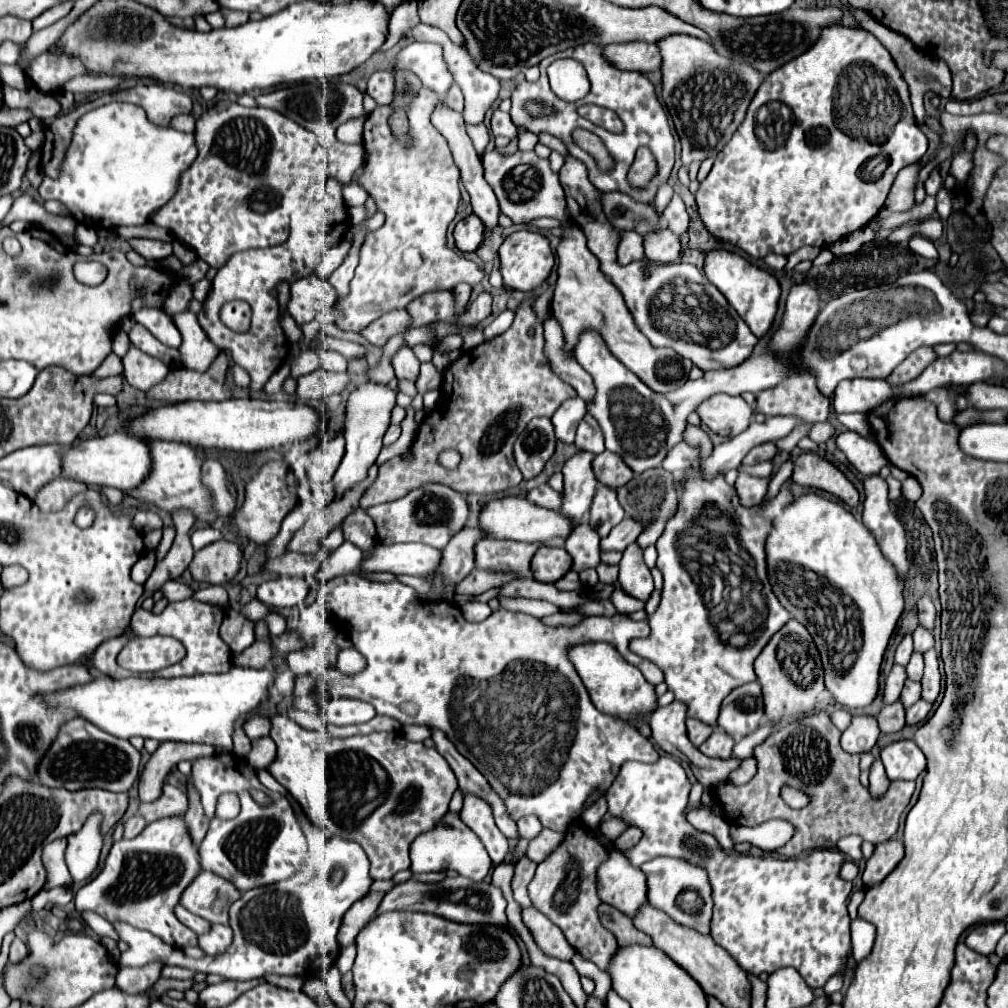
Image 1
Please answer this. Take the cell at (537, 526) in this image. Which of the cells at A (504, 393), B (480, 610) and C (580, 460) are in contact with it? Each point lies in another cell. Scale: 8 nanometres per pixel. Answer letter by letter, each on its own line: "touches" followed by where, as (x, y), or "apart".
A: touches (497, 495)
B: apart
C: touches (566, 517)

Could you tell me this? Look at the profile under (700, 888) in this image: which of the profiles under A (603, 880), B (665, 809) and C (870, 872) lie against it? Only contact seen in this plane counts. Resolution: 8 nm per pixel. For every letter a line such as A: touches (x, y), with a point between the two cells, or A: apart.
A: touches (645, 882)
B: touches (701, 868)
C: apart

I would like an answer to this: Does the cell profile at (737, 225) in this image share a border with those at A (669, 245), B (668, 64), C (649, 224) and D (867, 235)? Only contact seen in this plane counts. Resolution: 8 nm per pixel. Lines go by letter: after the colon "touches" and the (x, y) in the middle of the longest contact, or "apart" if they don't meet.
A: apart
B: touches (743, 117)
C: apart
D: touches (847, 234)

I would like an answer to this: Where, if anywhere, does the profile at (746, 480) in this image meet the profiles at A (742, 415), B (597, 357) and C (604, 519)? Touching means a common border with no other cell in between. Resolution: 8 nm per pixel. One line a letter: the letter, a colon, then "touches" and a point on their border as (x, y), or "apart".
A: apart
B: apart
C: apart

